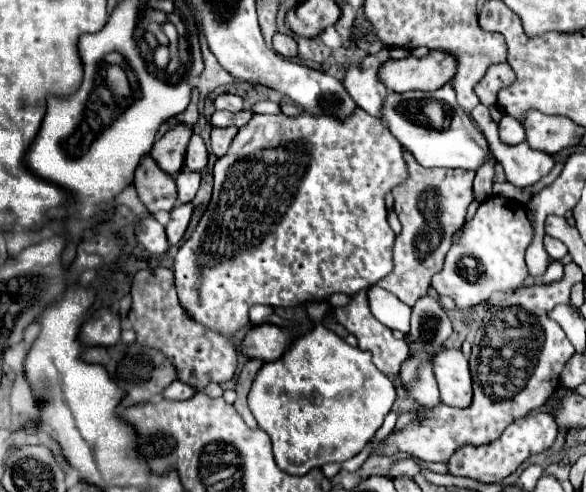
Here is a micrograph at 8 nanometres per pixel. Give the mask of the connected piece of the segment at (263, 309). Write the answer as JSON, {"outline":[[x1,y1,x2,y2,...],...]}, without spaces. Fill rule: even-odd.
{"outline":[[255,305,250,308,250,322,253,324,261,323,273,314,273,308,266,305]]}

